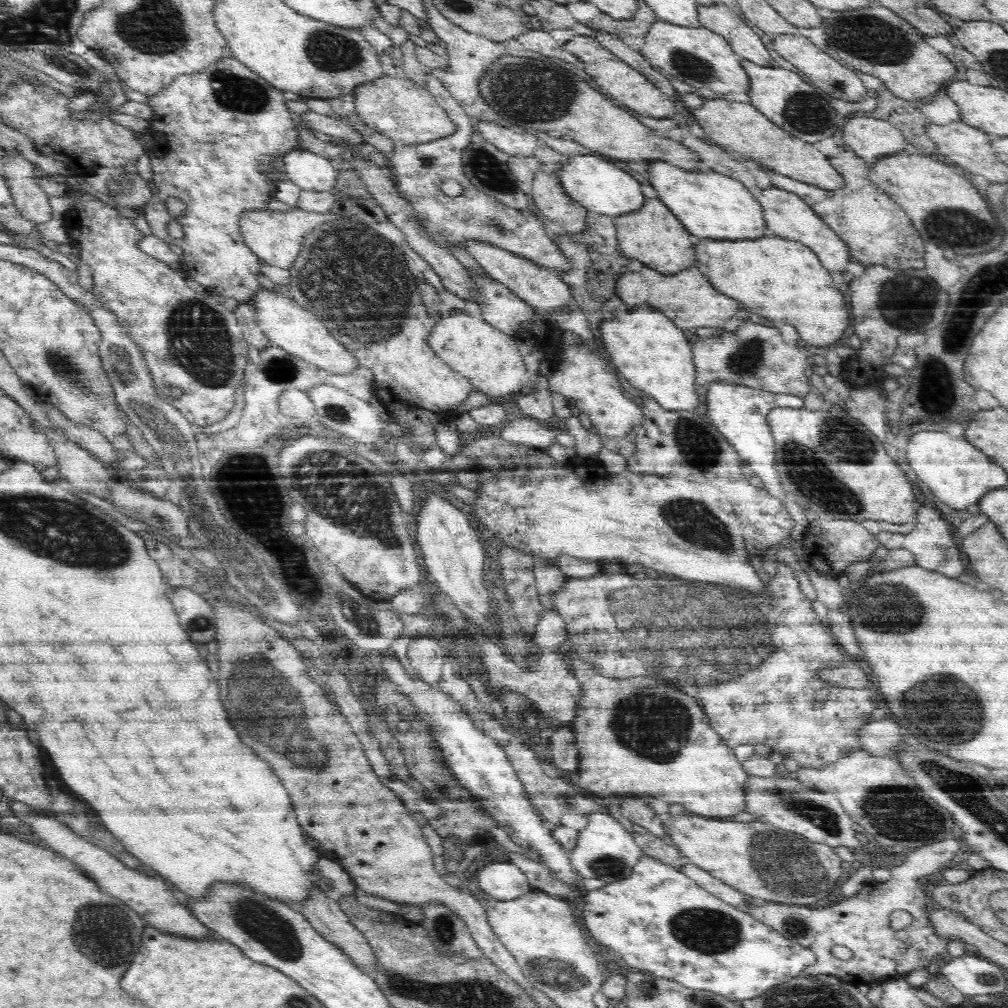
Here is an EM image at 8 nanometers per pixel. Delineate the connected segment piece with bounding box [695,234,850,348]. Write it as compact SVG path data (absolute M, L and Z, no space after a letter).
M764 235L760 240L702 240L700 248L695 247L696 256L700 256L696 266L708 270L710 264L710 252L714 254L714 278L707 276L707 280L714 284L720 292L728 292L728 296L740 300L750 312L760 314L770 320L782 320L792 326L796 326L799 336L808 346L834 347L844 334L850 318L844 304L842 294L834 288L830 272L822 266L818 256L808 245L798 241L785 239L774 235Z

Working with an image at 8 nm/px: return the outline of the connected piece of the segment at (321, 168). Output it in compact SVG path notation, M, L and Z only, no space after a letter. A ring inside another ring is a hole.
M310 151L288 152L284 157L287 180L297 184L303 191L324 192L332 190L337 181L338 170L332 162Z

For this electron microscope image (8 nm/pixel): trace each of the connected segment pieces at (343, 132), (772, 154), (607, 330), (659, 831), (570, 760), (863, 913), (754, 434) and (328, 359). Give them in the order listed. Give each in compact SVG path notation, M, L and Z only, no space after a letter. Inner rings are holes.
M306 111L298 115L298 118L305 120L308 125L321 132L327 139L340 141L342 139L349 141L352 145L361 144L366 140L366 135L358 131L354 125L342 119L331 115L322 115L313 111Z
M704 99L702 105L690 112L691 120L705 132L705 138L709 142L718 147L724 146L743 160L753 159L759 165L774 169L784 176L794 177L820 188L838 189L845 186L845 178L831 165L829 157L820 153L814 144L792 136L768 120L751 102Z
M647 301L628 309L623 315L616 315L611 320L604 319L600 326L604 346L610 354L610 365L620 373L634 388L646 392L654 398L662 409L696 410L700 398L696 392L696 368L693 362L693 345L684 336L675 321L670 320L664 313L652 308Z
M624 797L620 804L622 817L628 818L632 824L640 825L651 834L666 840L664 826L646 799L640 797Z
M568 723L553 733L550 739L553 764L568 773L576 772L579 766L579 747L575 743L575 736L574 728Z
M956 834L956 838L952 838L951 836L947 840L937 841L936 843L921 847L919 850L907 853L889 865L892 878L888 882L868 882L860 890L858 898L848 898L848 900L844 900L844 902L840 902L840 904L836 904L832 908L819 907L818 910L814 910L814 908L810 908L808 905L786 906L786 904L770 901L762 904L762 906L758 906L758 904L755 906L746 904L746 906L740 906L739 909L755 917L756 920L767 924L770 928L776 929L784 937L788 937L788 939L796 941L804 948L811 950L816 958L818 958L818 962L814 962L807 971L802 972L800 974L802 977L817 978L821 975L832 975L837 976L843 983L851 983L856 987L863 983L882 982L882 978L886 978L886 976L890 976L890 980L900 979L909 972L930 965L930 962L934 960L934 956L944 956L946 954L948 942L946 942L946 937L938 935L931 920L928 919L928 913L926 913L925 908L926 893L918 886L917 880L920 877L938 872L940 867L956 857L956 854L963 845L962 839L957 840L957 838L958 835ZM894 910L910 912L913 916L913 921L902 930L892 928L890 925L890 914ZM840 944L846 946L846 948L850 948L854 952L852 960L842 962L842 960L838 960L838 958L832 956L830 950L834 946L840 946Z
M726 382L726 384L712 384L710 394L706 396L708 404L707 417L715 425L717 431L737 450L741 462L748 464L754 474L763 483L763 488L778 500L784 501L786 492L780 484L778 467L775 459L775 440L769 427L767 416L773 409L796 408L804 409L804 402L799 397L790 394L774 394L748 385Z
M261 288L253 295L253 299L257 325L273 345L328 373L351 375L352 372L359 370L360 362L356 354L352 354L346 346L340 345L340 342L328 333L324 323L318 320L312 312L308 312L307 309L294 302L286 291L278 288L272 291Z

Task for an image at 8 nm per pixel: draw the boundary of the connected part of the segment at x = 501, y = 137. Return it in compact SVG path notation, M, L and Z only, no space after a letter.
M480 120L474 123L476 131L490 144L500 149L509 156L528 158L538 152L539 144L536 144L536 136L520 128L506 128L496 122Z

